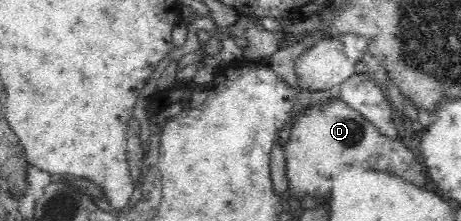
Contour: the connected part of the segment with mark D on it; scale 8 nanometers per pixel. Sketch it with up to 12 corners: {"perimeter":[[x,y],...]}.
{"perimeter":[[341,98],[303,110],[283,148],[299,200],[343,170],[432,187],[414,148]]}

